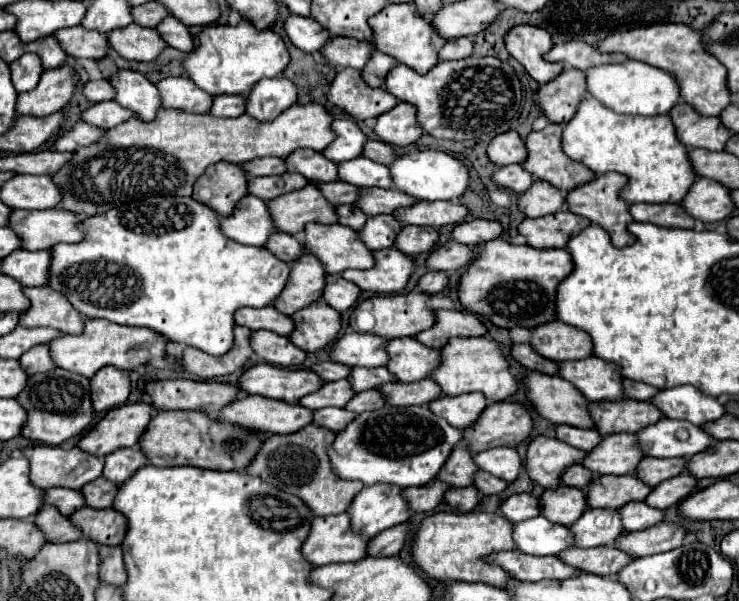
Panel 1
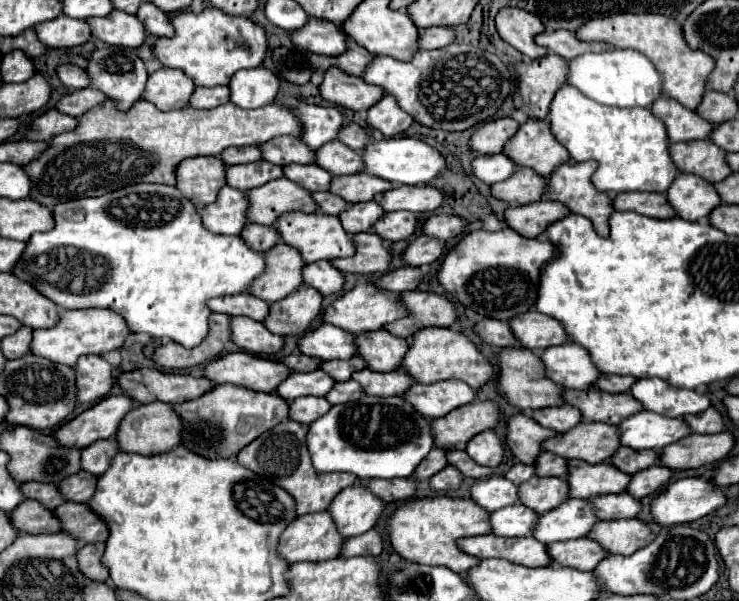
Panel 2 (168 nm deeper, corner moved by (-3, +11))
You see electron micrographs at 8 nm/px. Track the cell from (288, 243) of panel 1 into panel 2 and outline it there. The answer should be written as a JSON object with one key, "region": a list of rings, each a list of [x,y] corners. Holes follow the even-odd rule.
{"region":[[[248,224],[248,228],[244,228],[244,232],[240,232],[240,238],[250,248],[256,248],[256,252],[266,252],[266,250],[270,250],[280,240],[280,234],[272,226]]]}

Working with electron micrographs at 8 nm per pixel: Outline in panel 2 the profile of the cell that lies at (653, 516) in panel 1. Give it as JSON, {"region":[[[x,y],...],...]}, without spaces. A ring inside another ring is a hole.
{"region":[[[620,492],[616,496],[594,496],[592,508],[596,508],[596,516],[600,516],[600,520],[618,520],[634,518],[640,512],[640,502],[628,492]]]}

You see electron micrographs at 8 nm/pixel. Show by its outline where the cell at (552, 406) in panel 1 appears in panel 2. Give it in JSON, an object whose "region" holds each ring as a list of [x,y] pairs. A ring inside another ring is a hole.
{"region":[[[502,348],[502,352],[498,352],[498,392],[508,400],[508,404],[520,410],[564,404],[562,388],[544,376],[542,362],[532,350],[526,348]]]}

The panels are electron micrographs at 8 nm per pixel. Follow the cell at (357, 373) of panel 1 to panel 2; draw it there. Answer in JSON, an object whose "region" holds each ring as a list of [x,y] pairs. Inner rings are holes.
{"region":[[[352,356],[352,360],[328,360],[328,362],[322,362],[318,370],[328,372],[328,376],[332,376],[336,382],[342,382],[342,380],[350,380],[352,372],[362,370],[364,366],[366,364],[364,364],[362,358]]]}

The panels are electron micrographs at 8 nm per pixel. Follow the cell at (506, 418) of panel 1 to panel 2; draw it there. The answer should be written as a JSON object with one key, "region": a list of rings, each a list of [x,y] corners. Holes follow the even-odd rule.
{"region":[[[472,402],[460,406],[448,416],[432,420],[434,446],[442,450],[464,450],[466,442],[478,432],[494,428],[498,422],[498,406],[494,402]]]}

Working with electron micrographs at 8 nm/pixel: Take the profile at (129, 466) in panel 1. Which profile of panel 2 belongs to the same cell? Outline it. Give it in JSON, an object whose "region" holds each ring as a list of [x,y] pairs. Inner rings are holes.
{"region":[[[114,438],[108,440],[98,440],[94,444],[90,444],[88,448],[80,450],[80,468],[94,474],[94,476],[102,476],[108,466],[110,460],[118,454],[118,444]]]}

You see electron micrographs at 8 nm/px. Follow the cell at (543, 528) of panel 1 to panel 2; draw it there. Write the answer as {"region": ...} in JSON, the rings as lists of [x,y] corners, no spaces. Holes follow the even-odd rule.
{"region":[[[512,504],[508,508],[500,508],[490,512],[492,534],[512,538],[512,536],[532,536],[532,528],[538,520],[538,514],[524,504]]]}

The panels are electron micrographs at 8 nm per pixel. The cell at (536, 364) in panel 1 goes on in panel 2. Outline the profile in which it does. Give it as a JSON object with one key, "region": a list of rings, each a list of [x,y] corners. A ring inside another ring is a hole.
{"region":[[[480,320],[474,324],[474,332],[482,338],[482,342],[490,344],[490,346],[500,346],[500,348],[508,348],[516,344],[514,334],[510,332],[506,322],[500,320]]]}

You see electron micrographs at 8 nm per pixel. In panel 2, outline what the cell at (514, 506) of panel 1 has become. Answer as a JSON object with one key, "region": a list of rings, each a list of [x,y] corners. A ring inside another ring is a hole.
{"region":[[[502,476],[480,478],[470,488],[470,498],[488,512],[504,508],[508,504],[518,504],[518,486]]]}

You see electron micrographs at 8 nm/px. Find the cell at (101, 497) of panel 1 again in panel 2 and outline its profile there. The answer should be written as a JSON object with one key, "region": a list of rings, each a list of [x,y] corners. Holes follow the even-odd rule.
{"region":[[[78,472],[76,476],[68,476],[58,484],[58,492],[64,496],[64,500],[82,504],[92,498],[94,488],[96,488],[96,476],[88,472]]]}

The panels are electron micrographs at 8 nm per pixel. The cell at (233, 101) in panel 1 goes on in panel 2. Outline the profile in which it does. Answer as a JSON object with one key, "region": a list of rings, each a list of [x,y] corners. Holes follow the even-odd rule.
{"region":[[[216,86],[216,88],[196,88],[192,94],[192,100],[188,106],[196,110],[210,110],[220,104],[226,104],[230,98],[228,86]]]}

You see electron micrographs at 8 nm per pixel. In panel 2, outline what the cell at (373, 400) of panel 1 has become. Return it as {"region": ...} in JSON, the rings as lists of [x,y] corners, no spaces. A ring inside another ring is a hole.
{"region":[[[348,380],[348,382],[336,382],[332,386],[332,392],[328,392],[326,400],[334,406],[334,404],[344,404],[344,402],[350,402],[350,400],[358,400],[360,396],[364,396],[360,384],[354,382],[354,380]]]}

